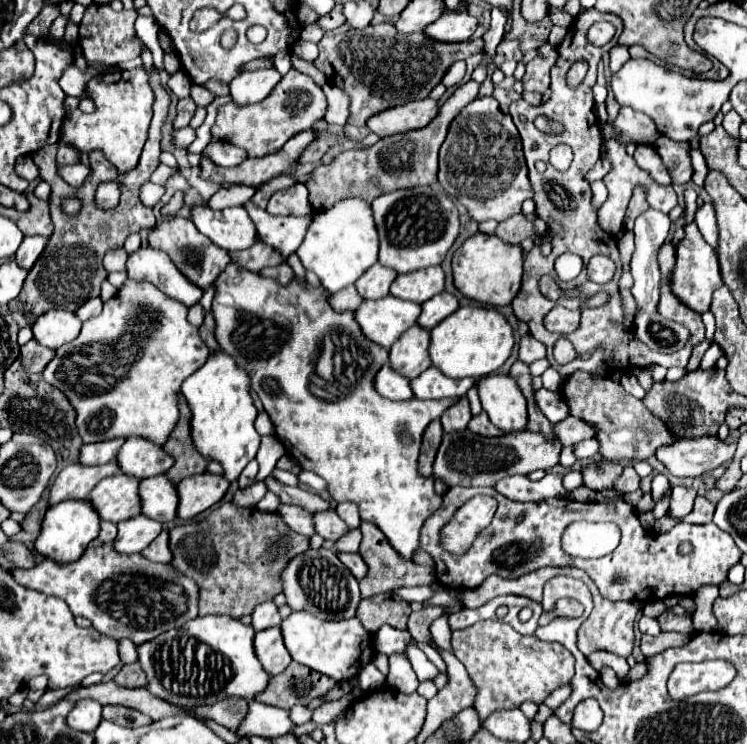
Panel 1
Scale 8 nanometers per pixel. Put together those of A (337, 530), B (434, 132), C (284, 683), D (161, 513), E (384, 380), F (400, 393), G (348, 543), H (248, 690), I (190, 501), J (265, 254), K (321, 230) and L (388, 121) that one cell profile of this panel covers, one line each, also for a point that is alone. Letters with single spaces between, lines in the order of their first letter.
A
B
C
D
E F
G
H
I
J
K
L

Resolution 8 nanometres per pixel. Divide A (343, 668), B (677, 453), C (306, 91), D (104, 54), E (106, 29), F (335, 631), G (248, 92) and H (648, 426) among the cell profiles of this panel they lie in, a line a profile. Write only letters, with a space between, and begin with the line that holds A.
A F
B
C
D E
G
H

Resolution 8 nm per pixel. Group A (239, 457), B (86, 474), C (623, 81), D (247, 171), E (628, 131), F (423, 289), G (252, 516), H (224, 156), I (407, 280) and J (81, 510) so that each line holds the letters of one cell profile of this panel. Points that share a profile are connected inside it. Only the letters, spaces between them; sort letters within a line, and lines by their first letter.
A
B
C
D
E
F I
G
H
J

